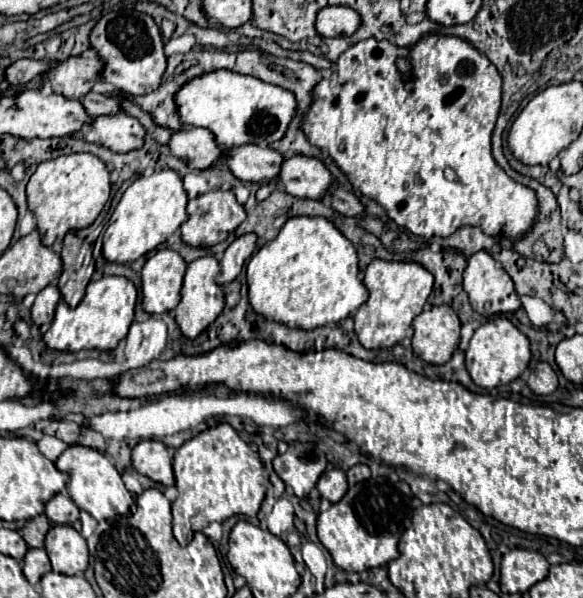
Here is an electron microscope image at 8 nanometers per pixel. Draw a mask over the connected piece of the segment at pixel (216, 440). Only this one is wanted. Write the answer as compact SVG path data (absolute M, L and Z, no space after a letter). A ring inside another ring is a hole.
M225 422L199 432L179 446L173 458L173 470L179 490L173 502L173 536L181 546L211 522L225 522L235 514L255 516L269 486L259 456Z

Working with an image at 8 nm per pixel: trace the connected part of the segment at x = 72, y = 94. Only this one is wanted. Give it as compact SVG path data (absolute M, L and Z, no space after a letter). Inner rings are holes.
M91 48L85 54L73 56L61 62L57 68L51 68L43 78L51 82L57 94L63 94L71 100L81 100L93 90L95 82L101 80L103 68L105 62Z

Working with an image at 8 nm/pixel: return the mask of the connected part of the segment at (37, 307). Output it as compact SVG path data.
M49 284L47 288L43 288L33 306L31 306L31 320L41 328L41 332L45 332L49 328L49 324L53 322L53 316L55 316L55 308L61 300L61 294L57 290L57 286Z

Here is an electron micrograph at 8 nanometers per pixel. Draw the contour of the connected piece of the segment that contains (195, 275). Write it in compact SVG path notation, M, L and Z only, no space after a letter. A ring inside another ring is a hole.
M213 256L197 258L187 266L187 272L183 278L183 288L181 288L181 302L175 308L175 312L177 312L175 322L179 324L179 330L183 332L183 336L187 336L187 338L199 336L201 330L207 328L209 324L213 324L215 318L221 314L225 300L223 300L221 286L215 282L217 274L219 274L219 262Z

